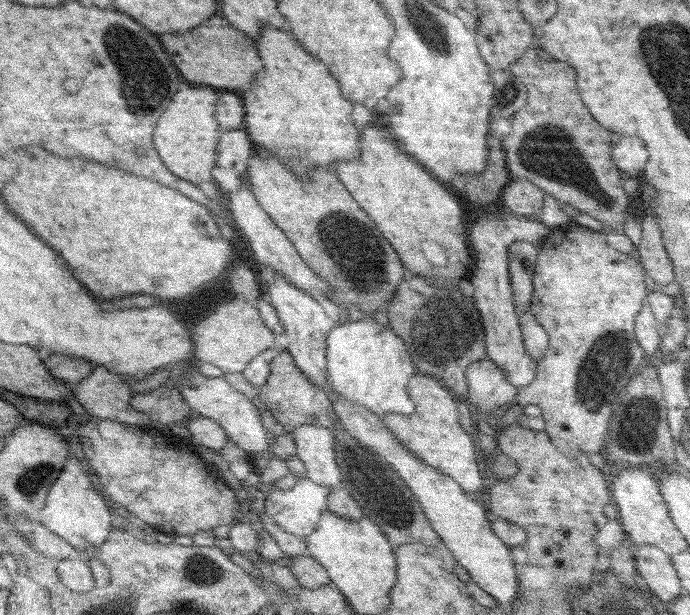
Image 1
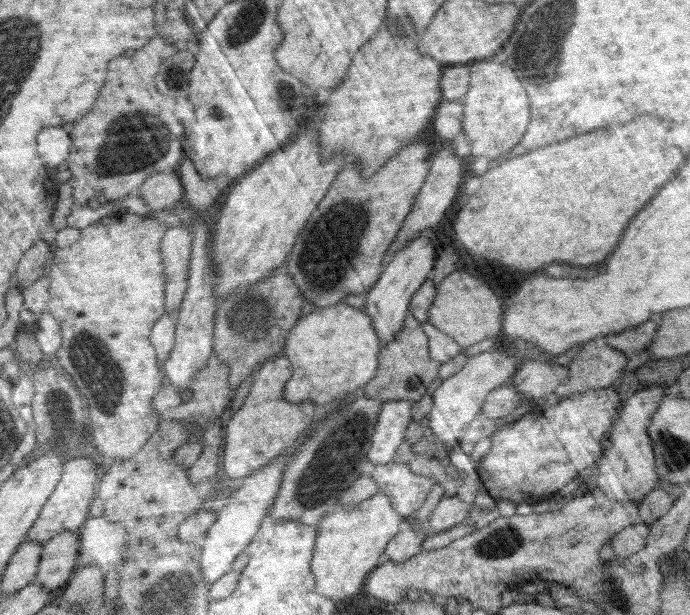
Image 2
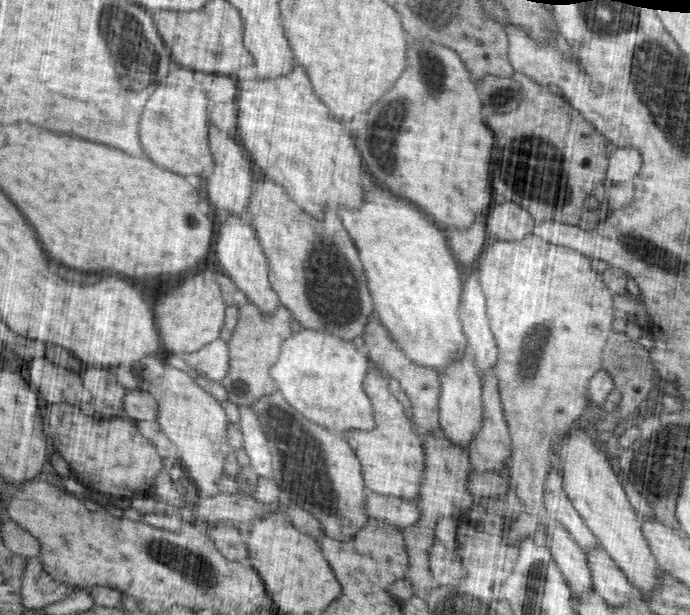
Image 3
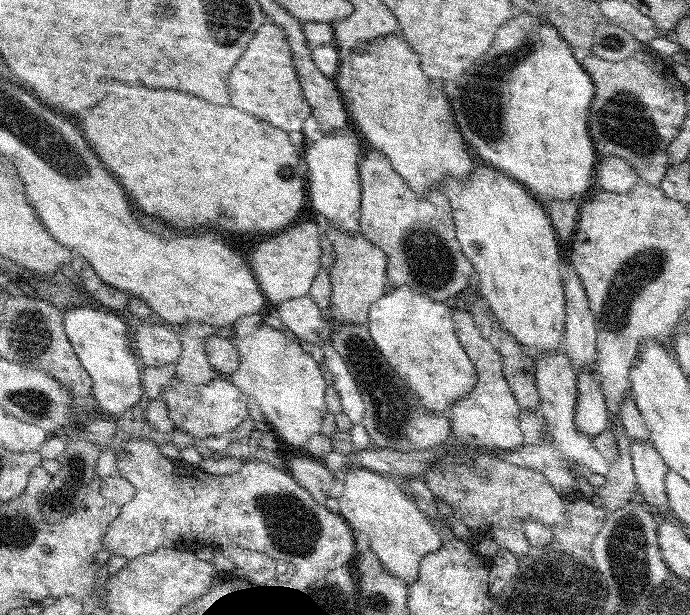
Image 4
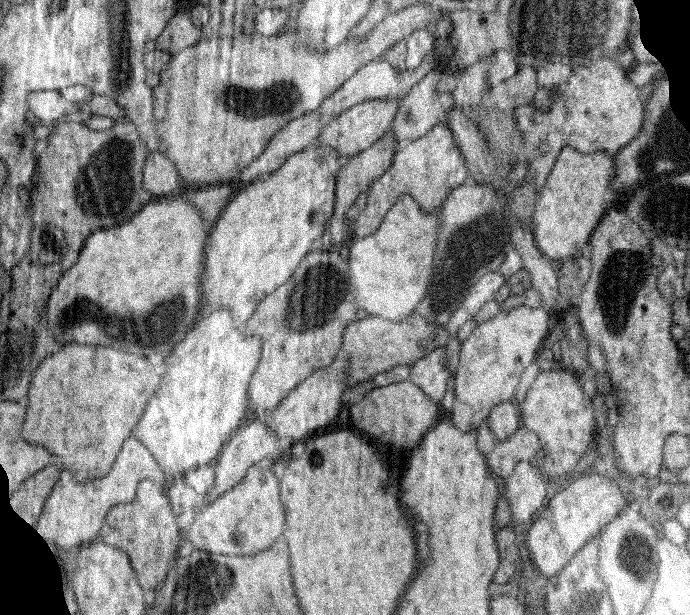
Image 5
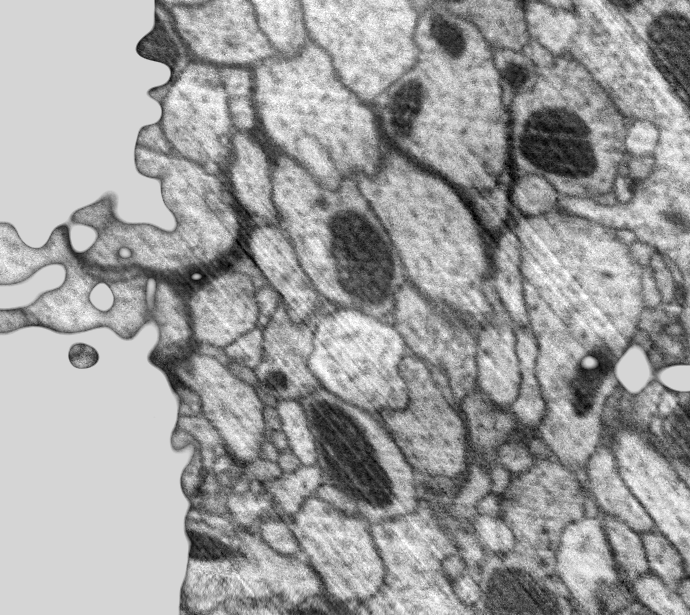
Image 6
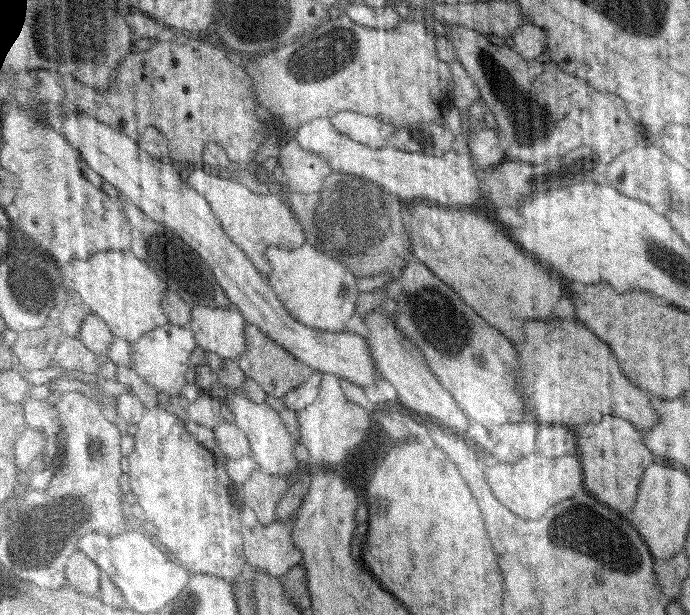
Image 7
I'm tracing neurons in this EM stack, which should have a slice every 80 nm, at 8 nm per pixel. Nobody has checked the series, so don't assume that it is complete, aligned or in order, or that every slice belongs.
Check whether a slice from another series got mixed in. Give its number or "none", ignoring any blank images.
none

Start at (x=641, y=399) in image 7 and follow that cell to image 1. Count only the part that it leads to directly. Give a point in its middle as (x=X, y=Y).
(x=293, y=110)

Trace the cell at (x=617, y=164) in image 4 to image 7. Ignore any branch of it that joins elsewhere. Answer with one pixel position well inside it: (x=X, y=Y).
(x=484, y=148)

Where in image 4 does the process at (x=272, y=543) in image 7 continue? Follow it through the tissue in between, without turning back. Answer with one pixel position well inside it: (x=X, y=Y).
(x=157, y=346)

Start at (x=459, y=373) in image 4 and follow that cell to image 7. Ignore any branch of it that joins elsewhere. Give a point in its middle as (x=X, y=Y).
(x=321, y=294)

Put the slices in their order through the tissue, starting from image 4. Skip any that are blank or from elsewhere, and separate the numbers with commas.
4, 5, 3, 6, 2, 1, 7

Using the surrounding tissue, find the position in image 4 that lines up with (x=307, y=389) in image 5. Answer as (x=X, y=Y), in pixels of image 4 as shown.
(x=350, y=198)

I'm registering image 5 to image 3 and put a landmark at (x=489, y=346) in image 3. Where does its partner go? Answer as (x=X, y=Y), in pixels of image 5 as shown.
(x=280, y=139)

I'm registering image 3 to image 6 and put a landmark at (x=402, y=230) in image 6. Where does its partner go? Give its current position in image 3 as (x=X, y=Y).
(x=373, y=247)

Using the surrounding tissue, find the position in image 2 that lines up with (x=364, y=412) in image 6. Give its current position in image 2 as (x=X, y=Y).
(x=325, y=412)

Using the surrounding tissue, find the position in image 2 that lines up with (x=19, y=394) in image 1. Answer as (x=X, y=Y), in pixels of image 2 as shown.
(x=680, y=355)

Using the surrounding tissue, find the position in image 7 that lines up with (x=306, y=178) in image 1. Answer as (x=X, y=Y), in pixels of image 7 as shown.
(x=493, y=361)

